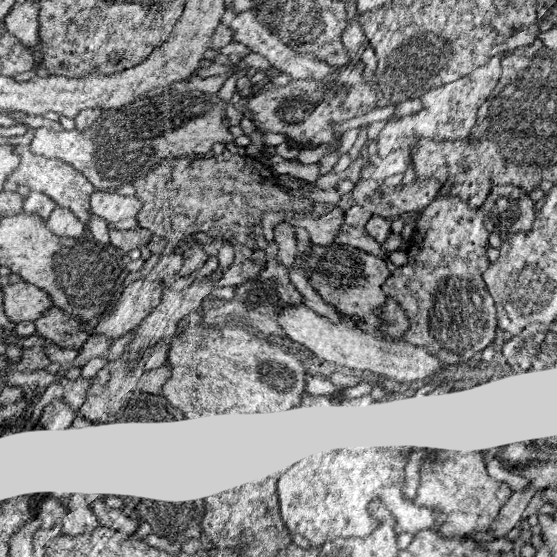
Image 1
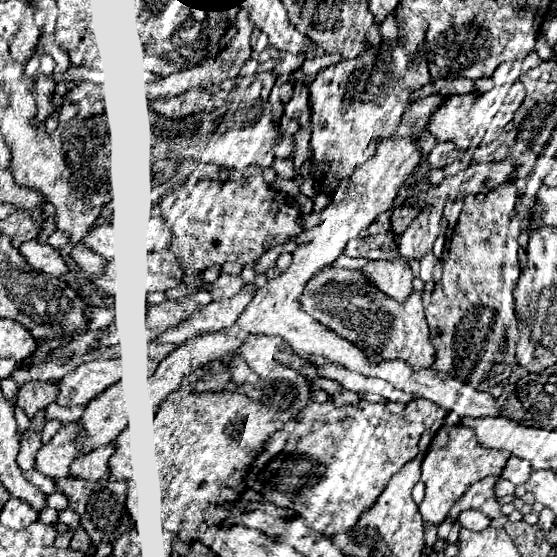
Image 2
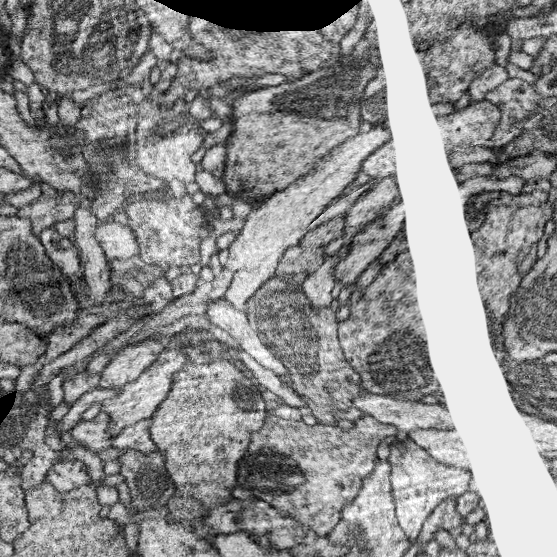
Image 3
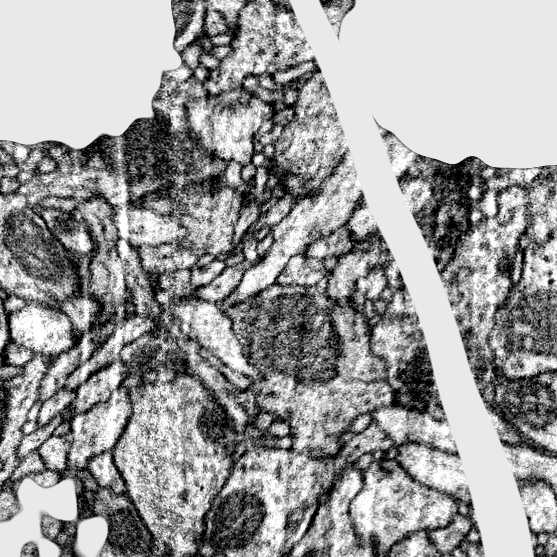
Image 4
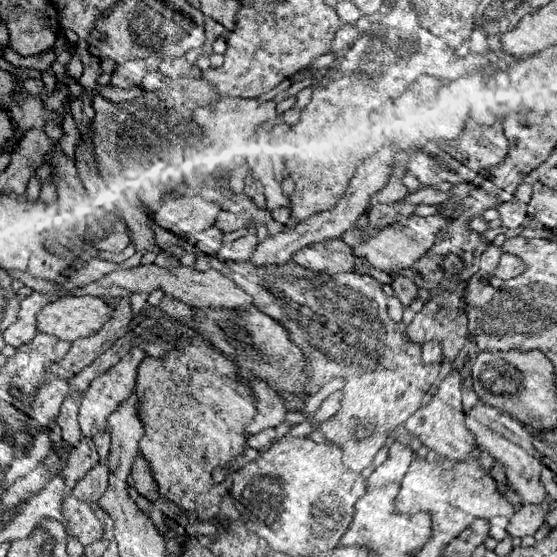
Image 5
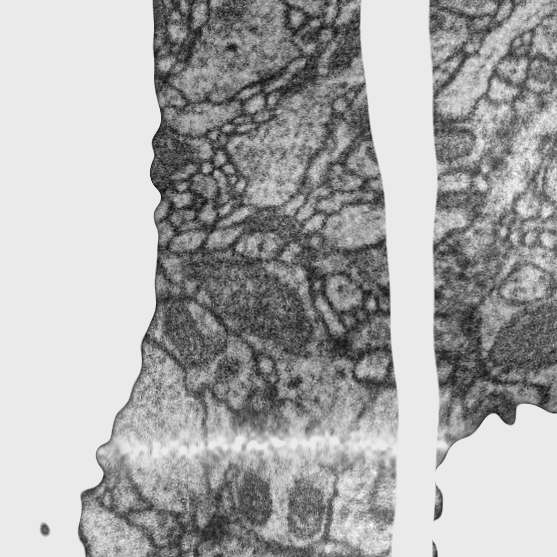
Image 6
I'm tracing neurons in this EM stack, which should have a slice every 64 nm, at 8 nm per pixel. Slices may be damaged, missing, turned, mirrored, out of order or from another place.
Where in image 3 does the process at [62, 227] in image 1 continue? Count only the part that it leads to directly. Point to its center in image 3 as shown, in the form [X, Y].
[60, 249]

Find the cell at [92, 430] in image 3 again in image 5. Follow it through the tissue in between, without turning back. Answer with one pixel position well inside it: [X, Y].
[81, 460]

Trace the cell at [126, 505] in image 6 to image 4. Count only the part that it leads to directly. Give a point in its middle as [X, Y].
[102, 467]

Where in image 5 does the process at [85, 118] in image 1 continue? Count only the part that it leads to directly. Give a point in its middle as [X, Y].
[128, 75]

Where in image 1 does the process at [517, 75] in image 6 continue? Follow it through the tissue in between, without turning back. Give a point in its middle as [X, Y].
[519, 131]

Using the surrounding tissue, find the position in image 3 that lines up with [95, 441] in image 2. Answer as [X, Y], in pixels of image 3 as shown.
[140, 409]

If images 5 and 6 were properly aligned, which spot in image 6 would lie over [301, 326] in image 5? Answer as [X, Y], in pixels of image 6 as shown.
[226, 312]

